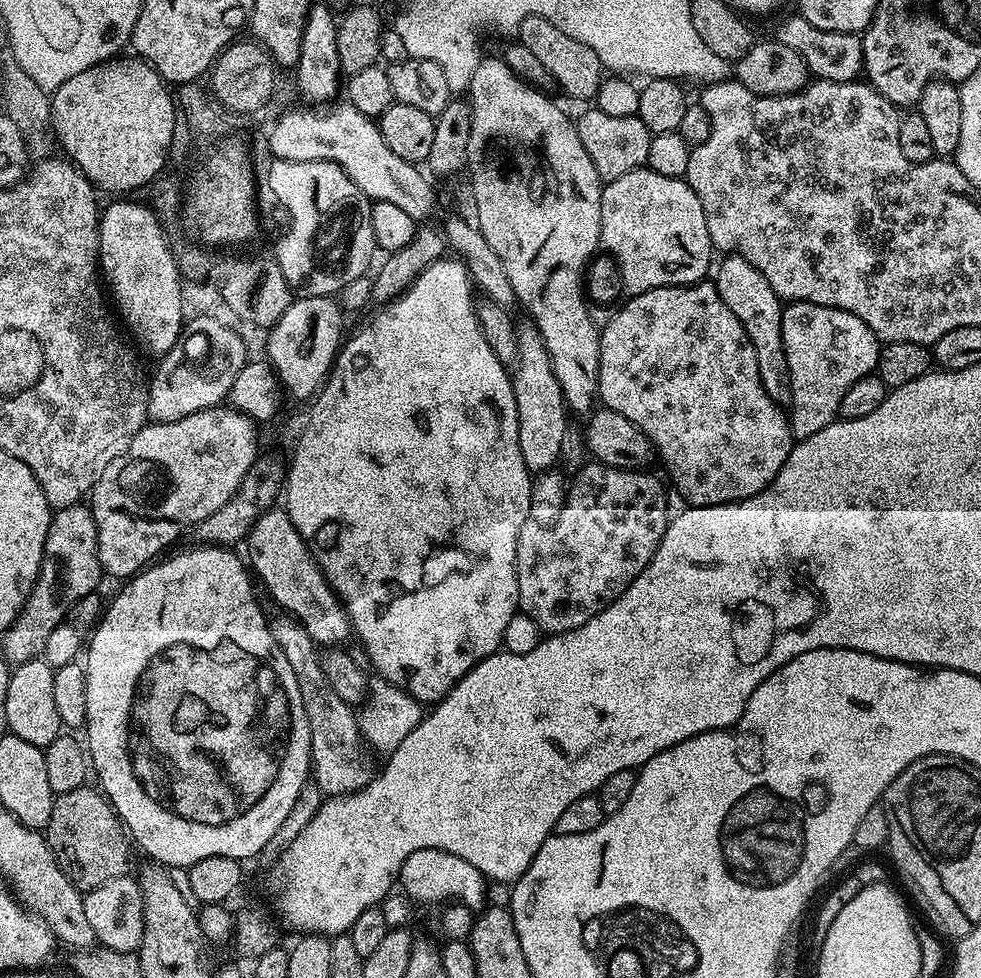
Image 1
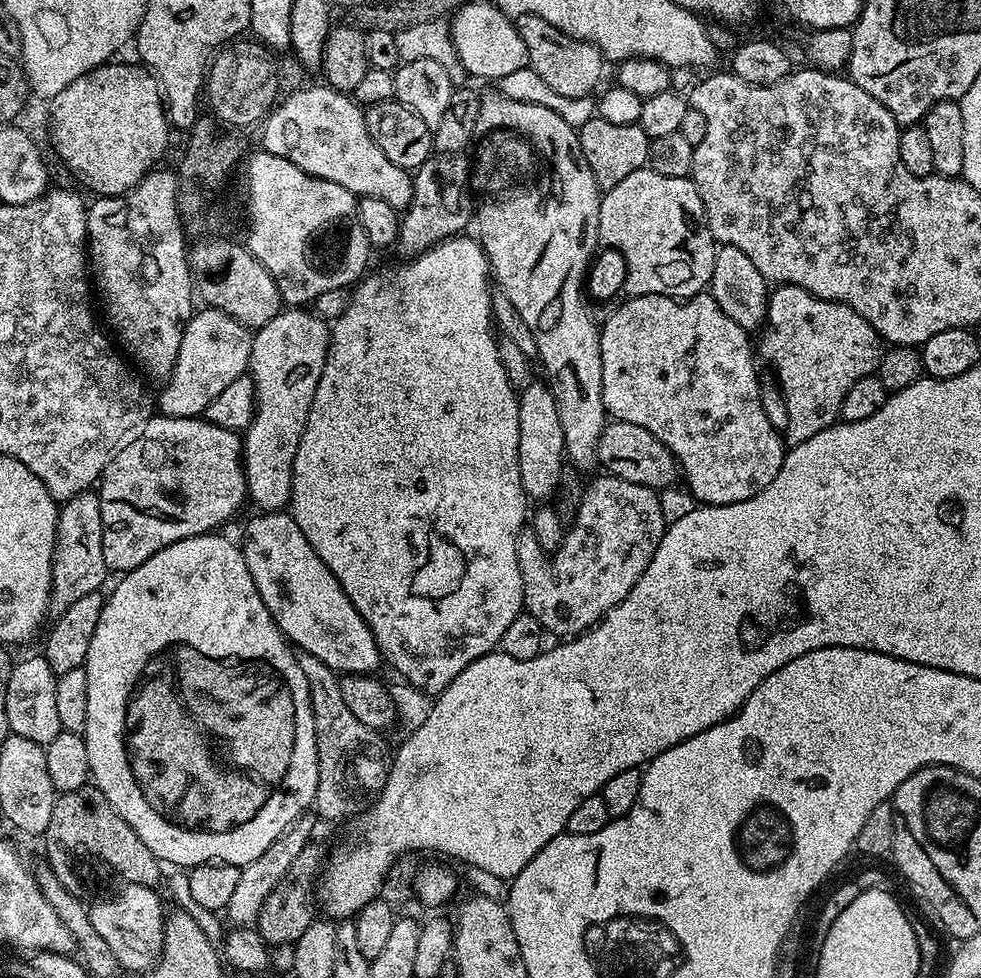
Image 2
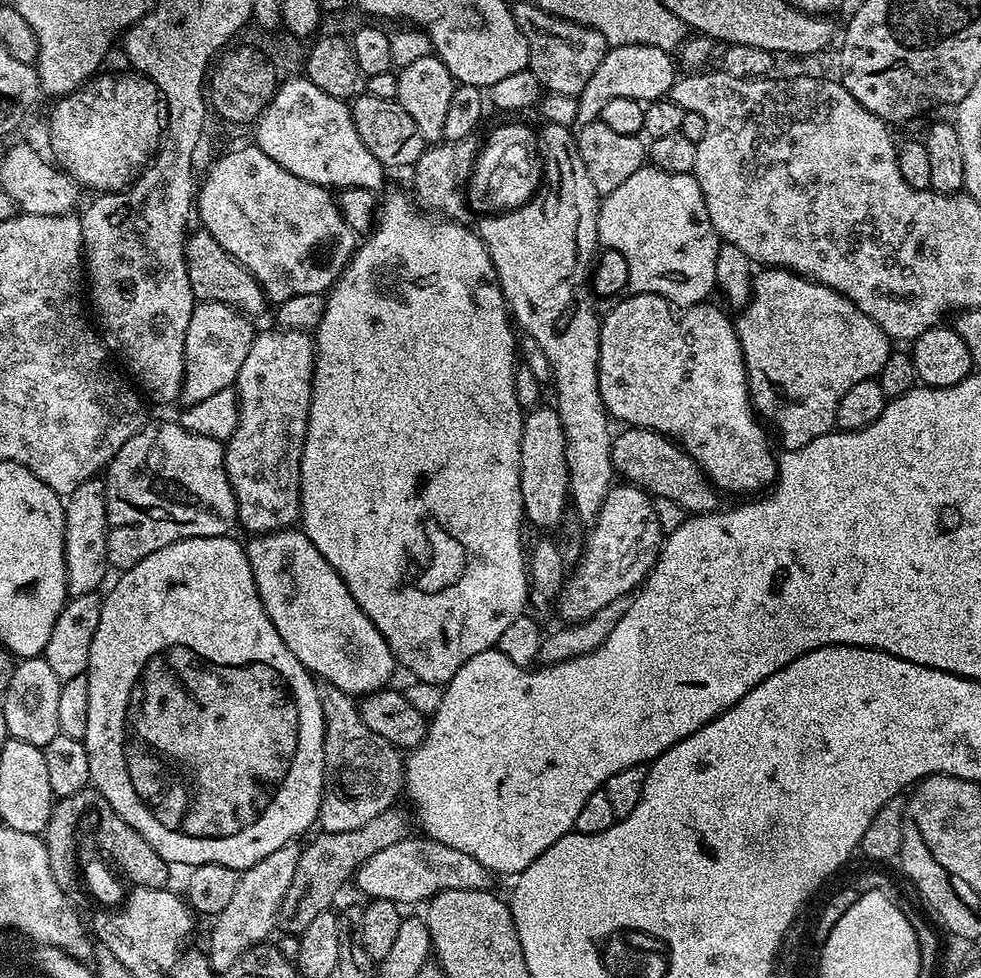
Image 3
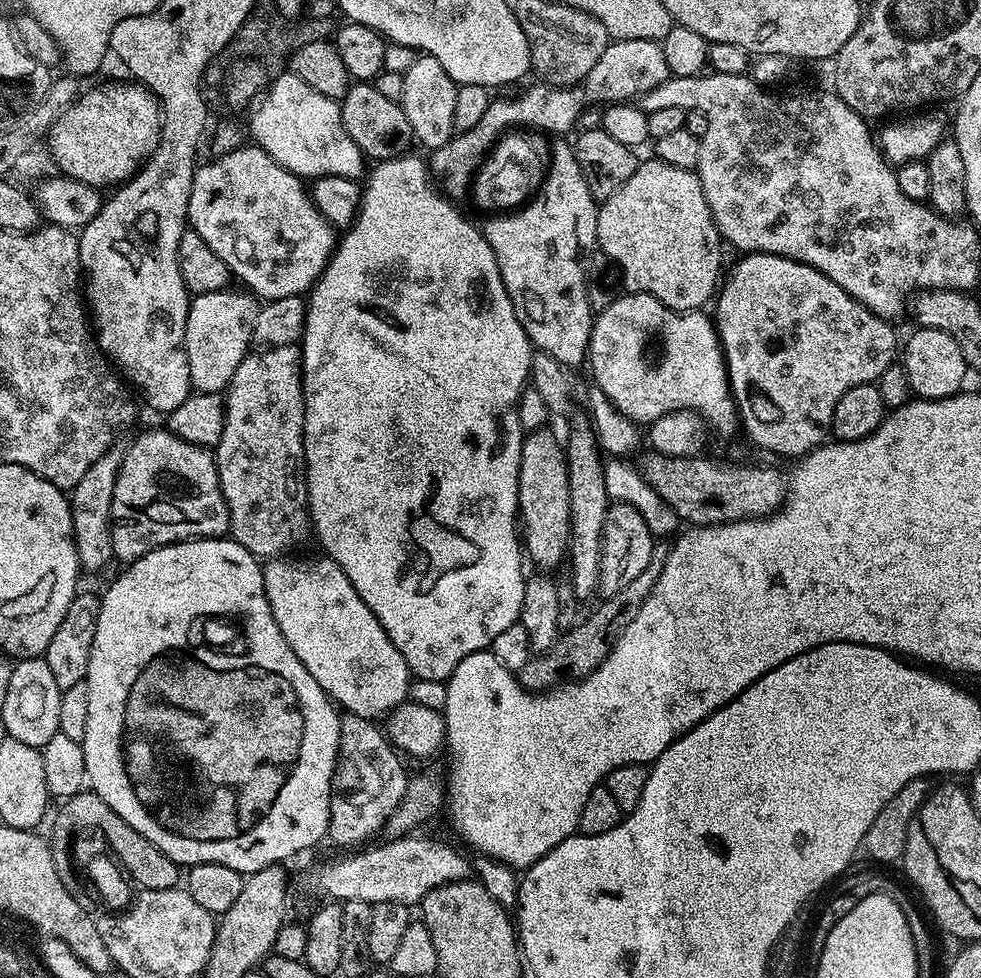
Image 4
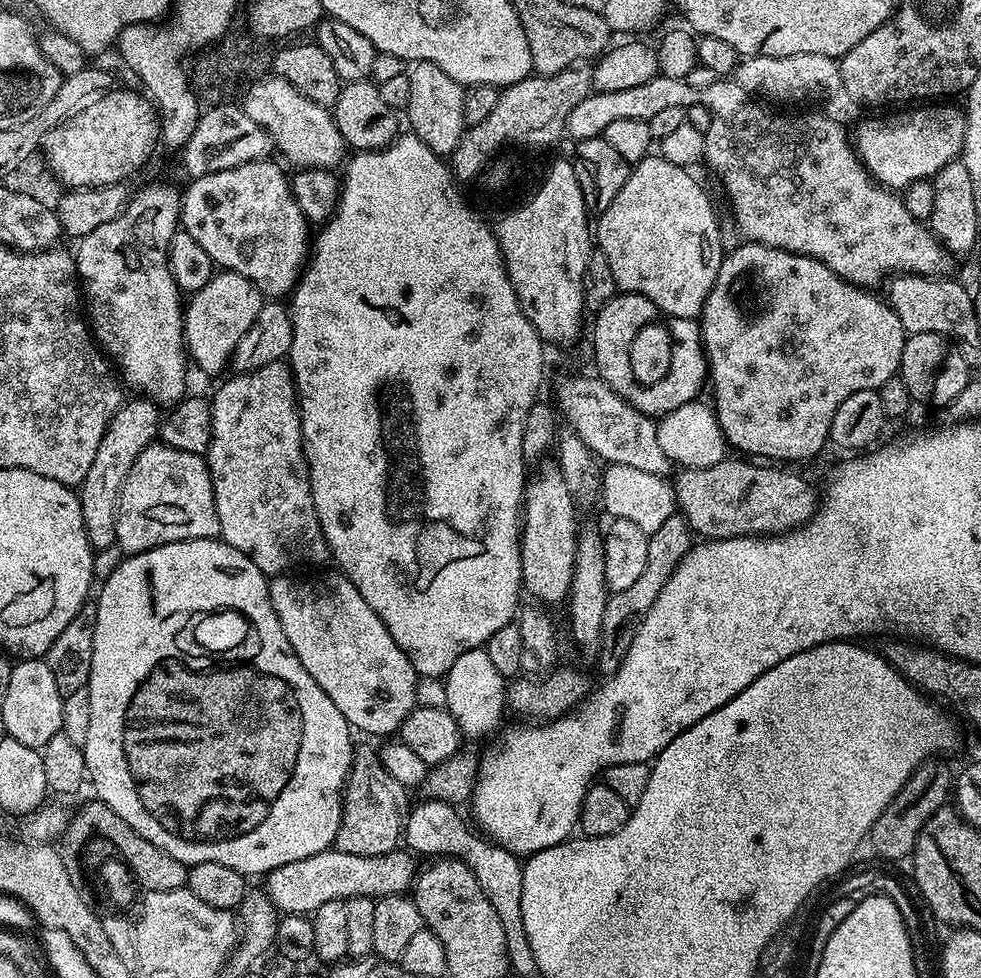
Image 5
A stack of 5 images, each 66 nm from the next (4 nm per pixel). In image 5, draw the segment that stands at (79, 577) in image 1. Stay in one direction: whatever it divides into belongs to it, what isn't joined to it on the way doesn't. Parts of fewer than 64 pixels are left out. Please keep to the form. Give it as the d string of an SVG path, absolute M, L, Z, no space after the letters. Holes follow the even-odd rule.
M128 398L120 405L108 423L106 434L102 434L102 442L98 442L98 454L94 454L94 462L90 465L86 478L78 486L86 534L96 550L116 544L116 507L120 501L120 488L126 474L130 474L130 466L134 466L134 458L138 458L138 454L142 454L142 450L158 436L161 409L147 398L136 399L140 400Z

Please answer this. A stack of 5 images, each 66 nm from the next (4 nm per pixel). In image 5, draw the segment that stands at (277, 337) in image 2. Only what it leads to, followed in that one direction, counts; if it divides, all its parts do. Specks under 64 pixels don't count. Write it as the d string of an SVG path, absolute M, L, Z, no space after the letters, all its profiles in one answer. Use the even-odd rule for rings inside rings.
M284 360L272 361L253 372L241 372L229 375L229 380L210 396L210 411L212 413L212 437L208 439L208 450L206 459L210 478L212 479L212 489L214 490L214 506L218 510L218 526L220 527L219 539L225 544L234 546L258 570L262 570L265 576L282 576L291 573L291 568L300 568L303 564L324 564L329 563L330 553L328 543L322 534L322 526L318 522L318 514L314 510L314 498L310 490L310 478L308 477L308 460L304 457L304 439L300 429L300 405L298 403L298 393L296 391L296 380L292 377L292 369Z

